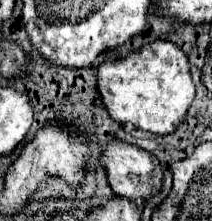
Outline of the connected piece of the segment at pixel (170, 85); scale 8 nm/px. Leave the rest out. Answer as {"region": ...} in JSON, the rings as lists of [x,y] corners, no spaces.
{"region":[[[154,40],[126,58],[102,62],[98,66],[98,92],[102,106],[116,122],[130,122],[148,132],[170,134],[184,120],[196,90],[186,54],[170,40]]]}

